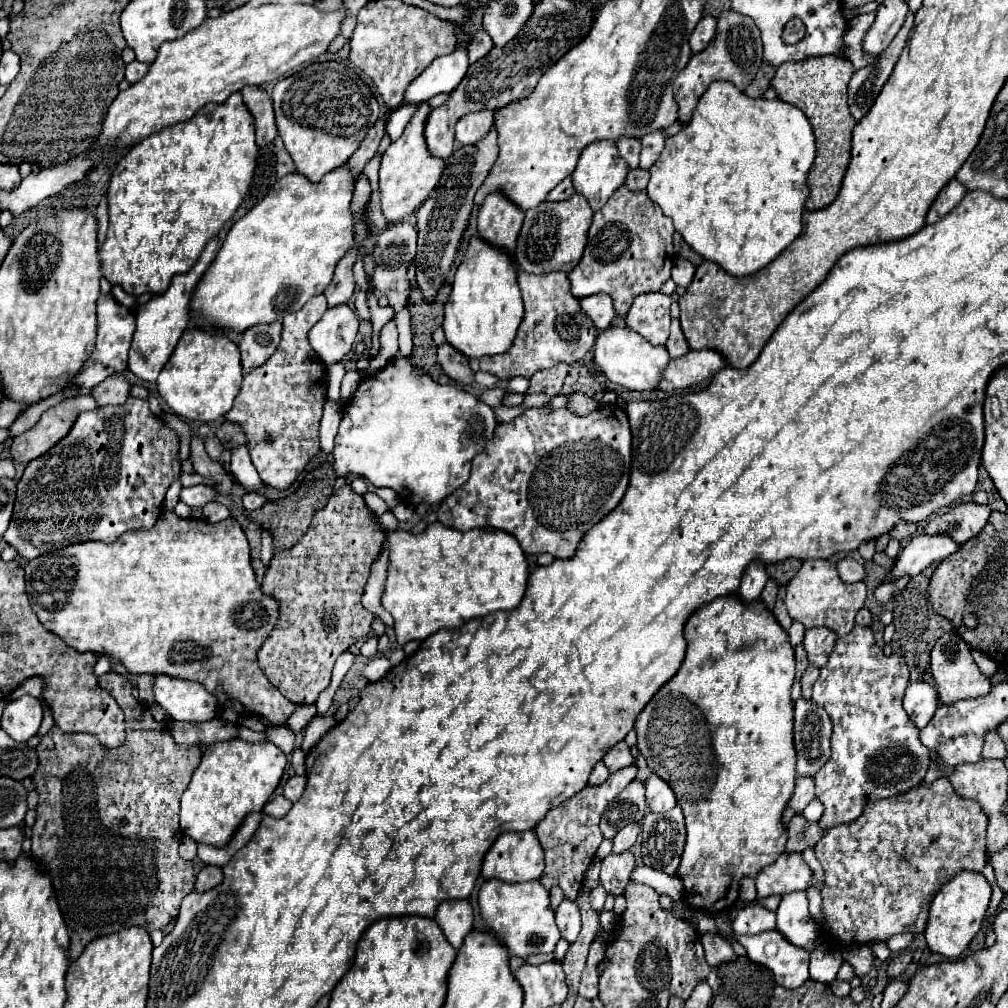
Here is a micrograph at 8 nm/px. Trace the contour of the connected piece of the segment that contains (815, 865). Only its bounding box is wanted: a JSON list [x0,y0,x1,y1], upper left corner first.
[801,846,823,888]

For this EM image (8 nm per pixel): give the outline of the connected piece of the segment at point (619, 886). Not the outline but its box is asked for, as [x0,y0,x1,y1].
[601,852,635,896]

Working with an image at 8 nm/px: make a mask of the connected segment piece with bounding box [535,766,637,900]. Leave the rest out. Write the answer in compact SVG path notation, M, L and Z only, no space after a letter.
M627 766L627 768L621 768L619 772L611 774L607 778L607 782L603 782L599 786L585 786L581 792L577 792L573 798L569 798L561 806L551 808L547 812L547 816L543 818L543 822L539 822L539 826L535 826L535 834L545 850L545 872L539 878L539 882L547 890L551 890L553 886L559 886L563 890L565 898L571 898L571 900L577 898L581 884L583 884L583 874L589 868L589 864L593 862L599 844L603 842L603 834L599 830L599 820L601 820L607 804L625 790L625 786L635 778L635 774L637 774L637 768Z

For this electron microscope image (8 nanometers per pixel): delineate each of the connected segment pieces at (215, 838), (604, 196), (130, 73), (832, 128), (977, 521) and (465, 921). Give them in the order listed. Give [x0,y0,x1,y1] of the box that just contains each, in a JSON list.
[[181,740,287,846],[573,140,627,212],[125,60,147,82],[771,56,855,210],[921,502,991,544],[435,900,473,950]]

